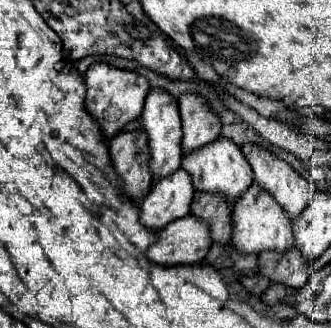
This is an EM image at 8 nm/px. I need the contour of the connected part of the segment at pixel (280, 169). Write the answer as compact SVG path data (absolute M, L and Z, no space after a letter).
M245 144L241 150L253 168L253 182L263 192L269 192L291 220L297 218L313 196L309 180L255 144Z

